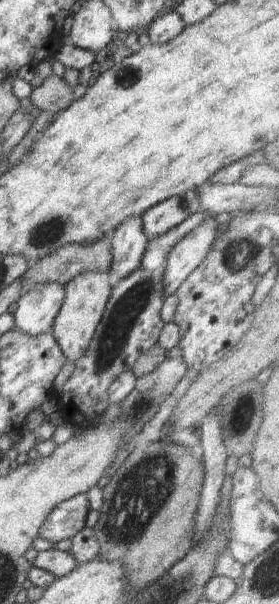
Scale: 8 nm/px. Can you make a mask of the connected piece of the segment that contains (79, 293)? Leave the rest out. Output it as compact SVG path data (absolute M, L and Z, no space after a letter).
M99 271L84 272L65 284L66 296L50 332L68 360L75 362L88 349L95 329L103 318L111 294L110 288L107 273Z

